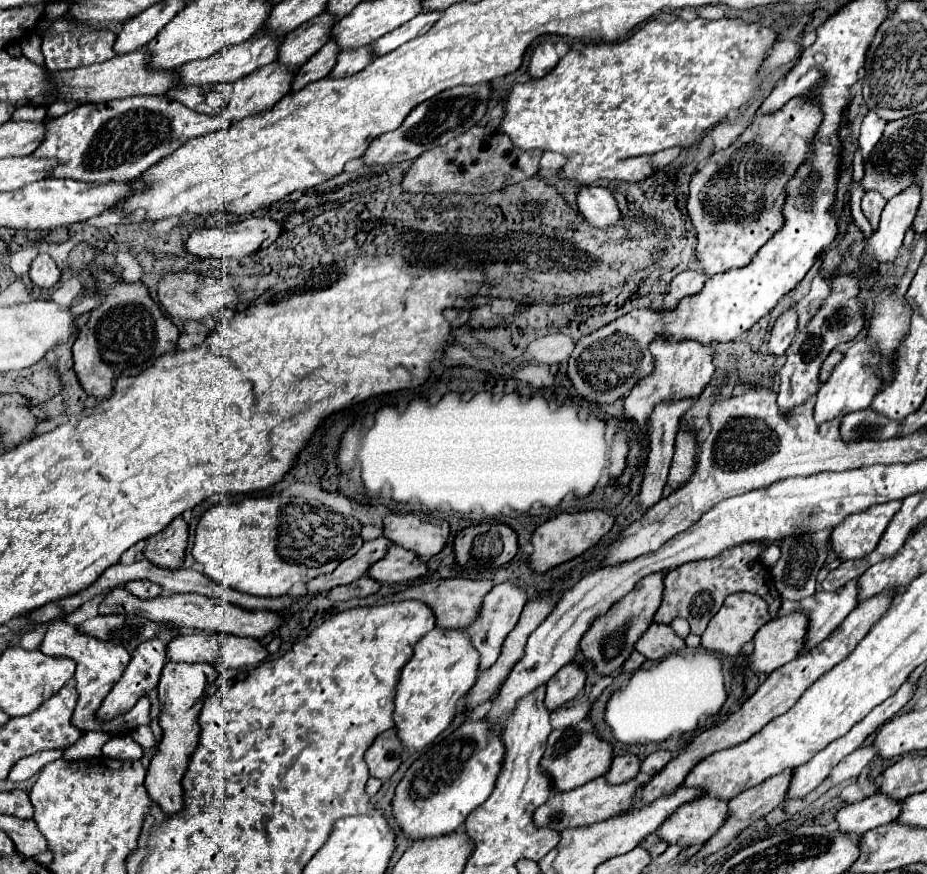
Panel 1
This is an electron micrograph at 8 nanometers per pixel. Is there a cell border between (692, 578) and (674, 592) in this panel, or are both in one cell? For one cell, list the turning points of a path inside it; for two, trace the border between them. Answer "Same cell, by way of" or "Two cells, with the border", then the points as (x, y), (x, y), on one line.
Same cell, by way of (684, 588)

